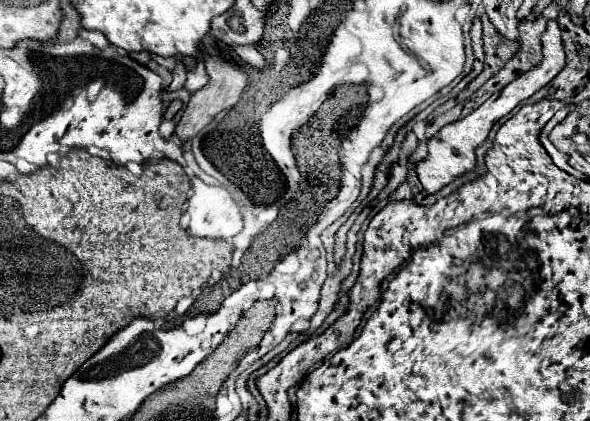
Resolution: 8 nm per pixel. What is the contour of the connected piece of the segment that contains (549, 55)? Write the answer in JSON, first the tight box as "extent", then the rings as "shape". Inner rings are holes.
{"extent":[417,21,565,193],"shape":[[[549,21],[547,23],[547,29],[545,33],[541,35],[541,43],[543,43],[543,61],[523,73],[523,77],[519,77],[517,81],[509,83],[501,93],[495,93],[491,95],[477,111],[473,111],[471,115],[459,119],[459,121],[453,121],[449,125],[445,125],[433,139],[429,139],[429,155],[425,161],[421,161],[417,165],[417,175],[419,175],[419,181],[423,185],[423,189],[427,193],[437,193],[441,191],[445,185],[449,185],[455,177],[467,173],[467,171],[473,171],[475,165],[477,165],[477,157],[475,157],[475,149],[479,145],[483,145],[489,137],[489,131],[491,127],[501,119],[505,117],[507,113],[511,113],[521,101],[529,99],[533,93],[537,93],[541,87],[545,87],[551,79],[555,79],[563,69],[565,69],[565,51],[563,51],[563,39],[561,39],[561,29],[557,25],[557,21]]]}

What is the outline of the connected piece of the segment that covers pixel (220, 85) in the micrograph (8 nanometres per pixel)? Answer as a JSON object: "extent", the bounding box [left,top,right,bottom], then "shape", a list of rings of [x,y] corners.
{"extent":[175,57,247,139],"shape":[[[207,57],[205,69],[207,69],[207,75],[209,75],[209,83],[203,89],[195,91],[189,105],[183,109],[181,121],[175,127],[175,129],[179,129],[179,139],[195,137],[203,127],[207,127],[215,119],[217,113],[233,107],[239,101],[239,97],[241,97],[241,93],[247,85],[247,75],[243,71],[235,69],[231,63],[217,63],[217,57]]]}

